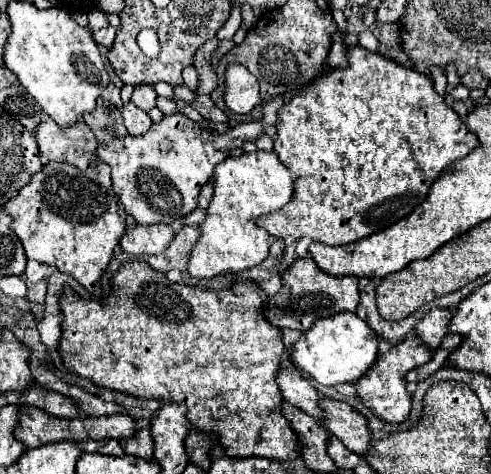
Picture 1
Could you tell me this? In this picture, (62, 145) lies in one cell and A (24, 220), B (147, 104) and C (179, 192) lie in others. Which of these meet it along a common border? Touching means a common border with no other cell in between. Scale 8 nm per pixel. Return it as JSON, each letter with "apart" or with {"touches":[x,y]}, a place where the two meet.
{"A":{"touches":[71,164]},"B":"apart","C":{"touches":[97,152]}}

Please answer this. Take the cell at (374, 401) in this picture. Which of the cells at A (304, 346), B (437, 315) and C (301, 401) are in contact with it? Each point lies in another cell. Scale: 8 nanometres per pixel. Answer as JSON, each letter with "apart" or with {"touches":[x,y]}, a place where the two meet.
{"A":{"touches":[368,371]},"B":{"touches":[424,342]},"C":"apart"}

